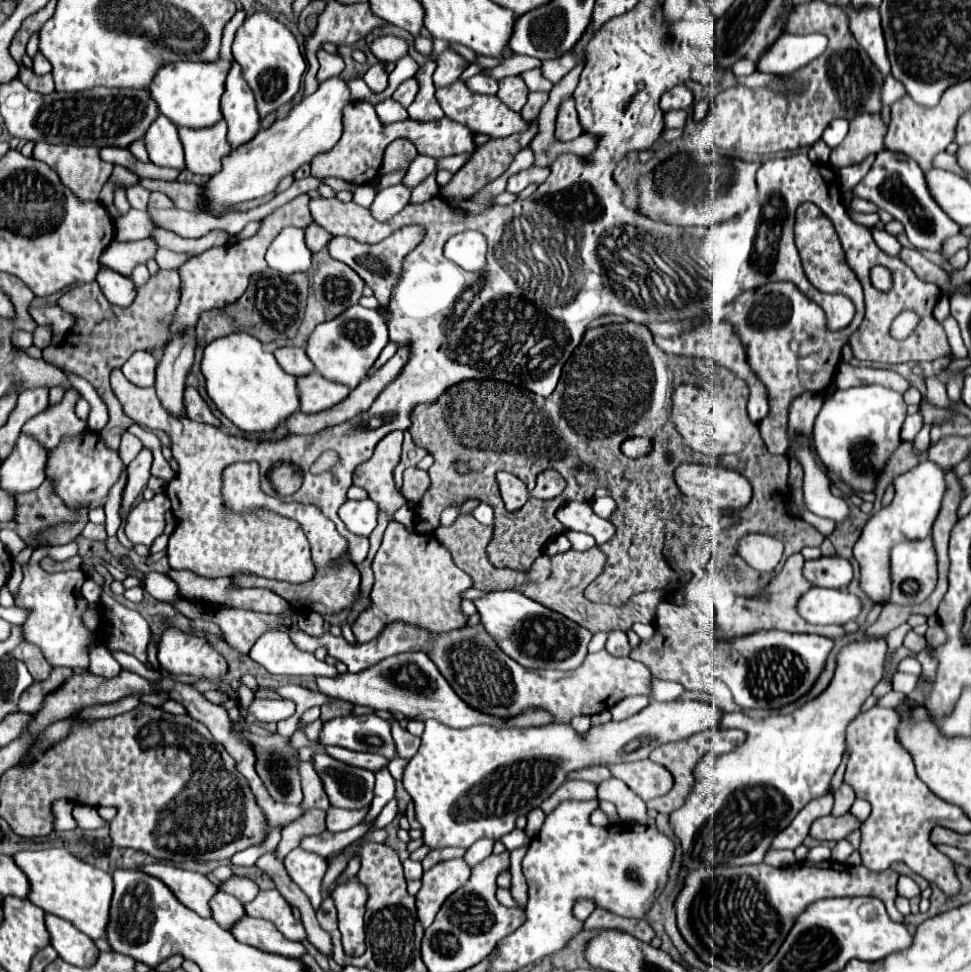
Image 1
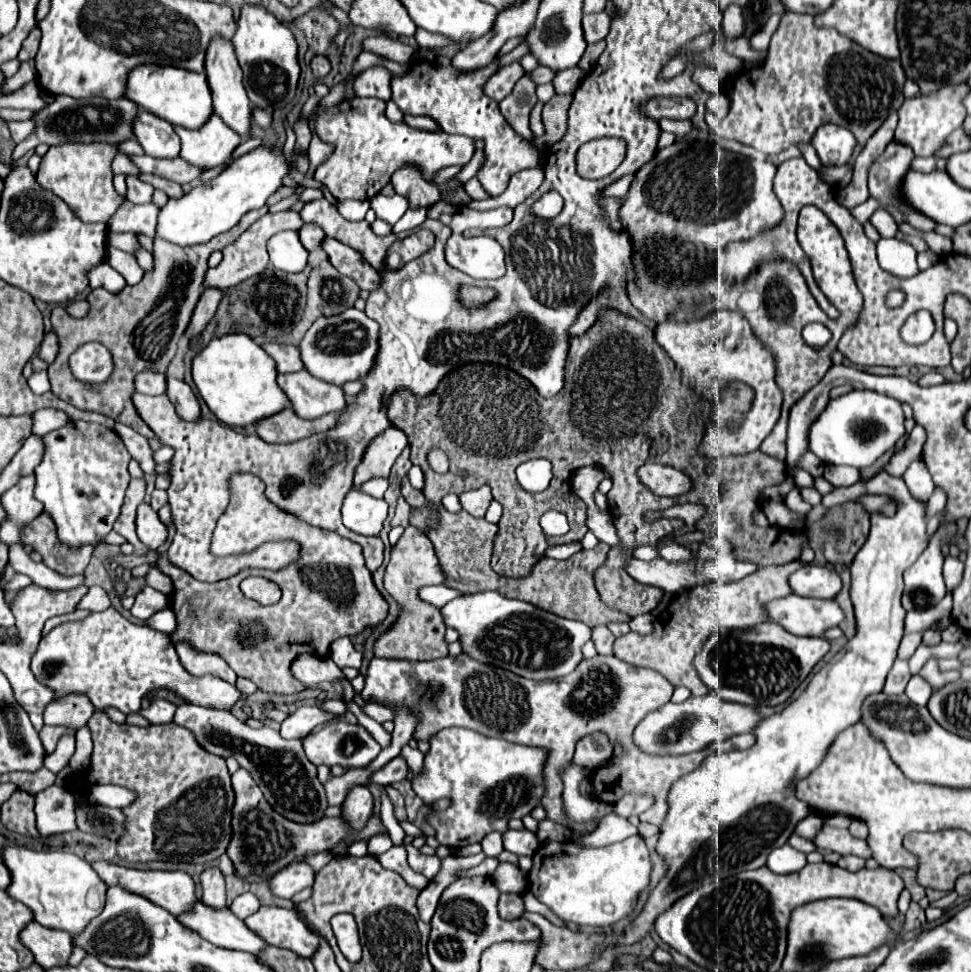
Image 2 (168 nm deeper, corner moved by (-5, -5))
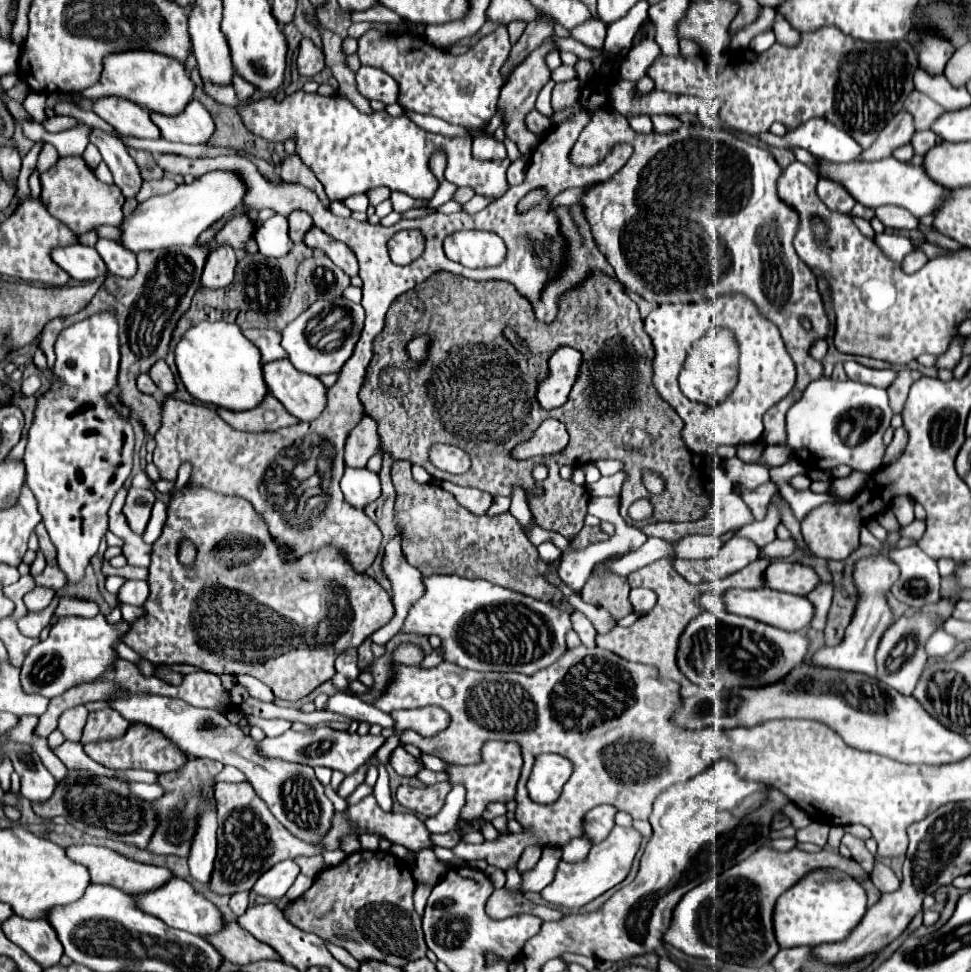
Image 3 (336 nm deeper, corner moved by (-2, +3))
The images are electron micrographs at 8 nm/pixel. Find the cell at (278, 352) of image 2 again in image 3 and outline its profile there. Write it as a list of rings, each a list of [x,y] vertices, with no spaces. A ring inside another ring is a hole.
[[[242,330],[242,334],[260,350],[264,364],[286,358],[284,348],[280,346],[280,334],[276,330]]]

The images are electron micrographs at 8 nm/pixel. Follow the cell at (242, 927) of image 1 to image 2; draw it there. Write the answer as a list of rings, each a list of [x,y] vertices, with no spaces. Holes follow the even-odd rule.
[[[197,902],[193,912],[185,912],[177,918],[183,926],[195,930],[215,946],[245,950],[253,954],[259,954],[267,948],[265,940],[261,940],[261,936],[257,936],[255,932],[249,932],[245,920],[233,916],[233,912],[229,910],[213,910]]]

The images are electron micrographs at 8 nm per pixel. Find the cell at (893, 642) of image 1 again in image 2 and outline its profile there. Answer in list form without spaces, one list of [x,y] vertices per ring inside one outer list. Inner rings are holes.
[[[947,594],[937,606],[921,612],[907,612],[905,616],[905,634],[909,632],[923,632],[927,630],[933,622],[941,620],[943,616],[949,616],[951,612],[951,594]]]

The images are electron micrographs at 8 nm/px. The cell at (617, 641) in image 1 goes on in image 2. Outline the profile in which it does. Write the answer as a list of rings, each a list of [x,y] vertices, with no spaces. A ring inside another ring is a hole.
[[[607,626],[593,628],[593,640],[595,640],[595,646],[597,646],[599,654],[603,654],[603,656],[611,656],[613,654],[615,636],[611,634],[611,630]]]

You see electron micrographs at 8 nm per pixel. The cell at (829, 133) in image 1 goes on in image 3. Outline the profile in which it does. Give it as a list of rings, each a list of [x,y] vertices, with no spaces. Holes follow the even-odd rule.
[[[812,118],[782,138],[770,132],[760,134],[758,138],[764,144],[776,148],[800,146],[808,150],[812,156],[830,162],[852,162],[862,154],[862,148],[856,144],[856,140],[850,134],[842,132],[840,128],[836,128],[824,118]]]

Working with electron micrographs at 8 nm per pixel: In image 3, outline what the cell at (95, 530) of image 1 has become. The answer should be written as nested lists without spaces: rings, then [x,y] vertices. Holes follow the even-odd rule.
[[[54,598],[52,604],[50,604],[46,610],[38,612],[38,614],[28,612],[26,618],[20,618],[20,620],[16,622],[16,624],[18,624],[18,630],[20,630],[24,636],[38,636],[40,630],[42,630],[46,624],[50,624],[50,616],[52,616],[56,604],[58,604],[58,598]]]

